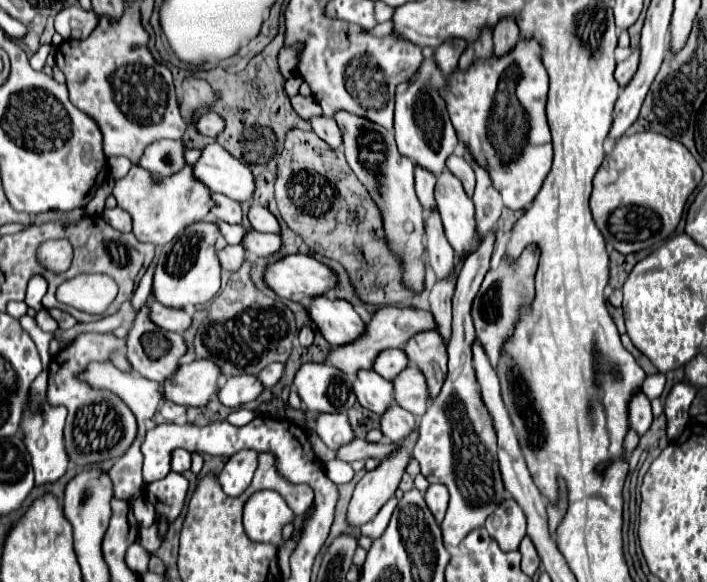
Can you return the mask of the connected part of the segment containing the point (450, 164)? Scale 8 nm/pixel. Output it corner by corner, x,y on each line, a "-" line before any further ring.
450,155
448,161
446,161
446,167
448,167
448,169
462,181
466,195
472,197
472,193
474,193
474,183
476,183
472,167
470,167
460,155

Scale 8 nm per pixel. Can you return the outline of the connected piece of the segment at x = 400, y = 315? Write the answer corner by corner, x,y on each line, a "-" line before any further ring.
382,307
380,311
374,313
372,321
368,323
368,333
364,333
364,339
352,345
342,345
340,349
334,349
328,355
328,363
336,365
340,371
348,375
358,375
358,371
374,367
374,361
380,351
390,349
390,347
404,347
410,337
414,337
420,331
430,331
430,329
436,329
436,321
430,311
410,309
410,307

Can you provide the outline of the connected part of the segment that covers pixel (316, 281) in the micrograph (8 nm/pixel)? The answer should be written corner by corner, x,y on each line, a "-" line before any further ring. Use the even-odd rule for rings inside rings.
290,255
268,267
266,283
280,297
308,305
320,295
330,295
338,287
338,275
310,255

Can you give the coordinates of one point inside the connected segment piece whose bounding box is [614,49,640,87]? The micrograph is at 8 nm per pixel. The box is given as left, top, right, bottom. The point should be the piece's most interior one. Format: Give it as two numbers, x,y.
625,71

